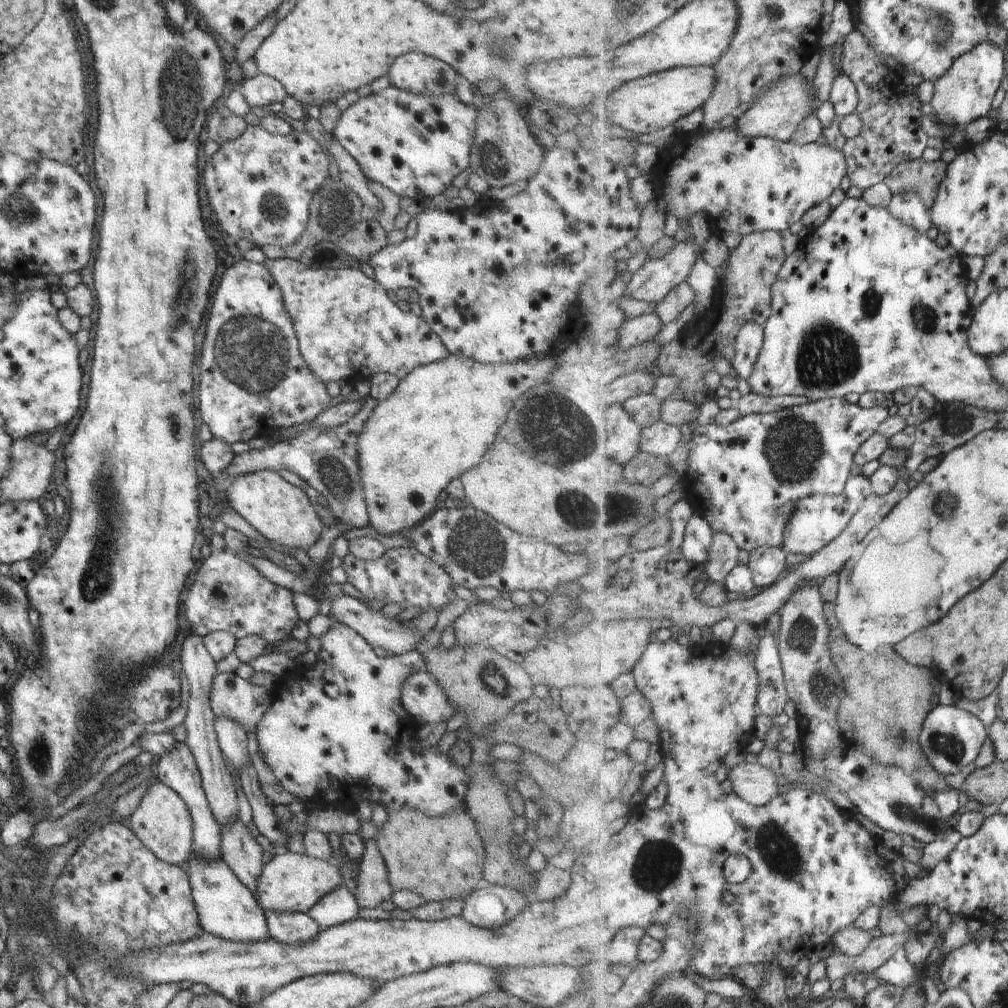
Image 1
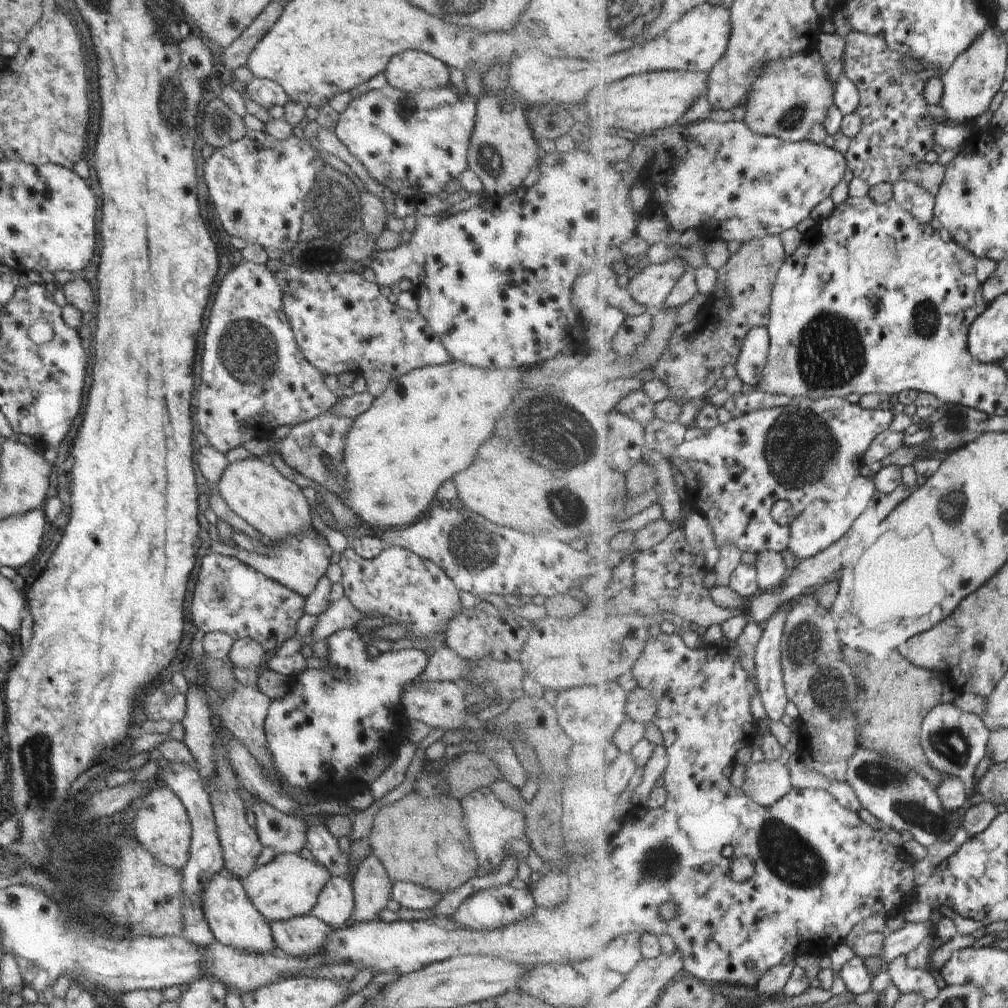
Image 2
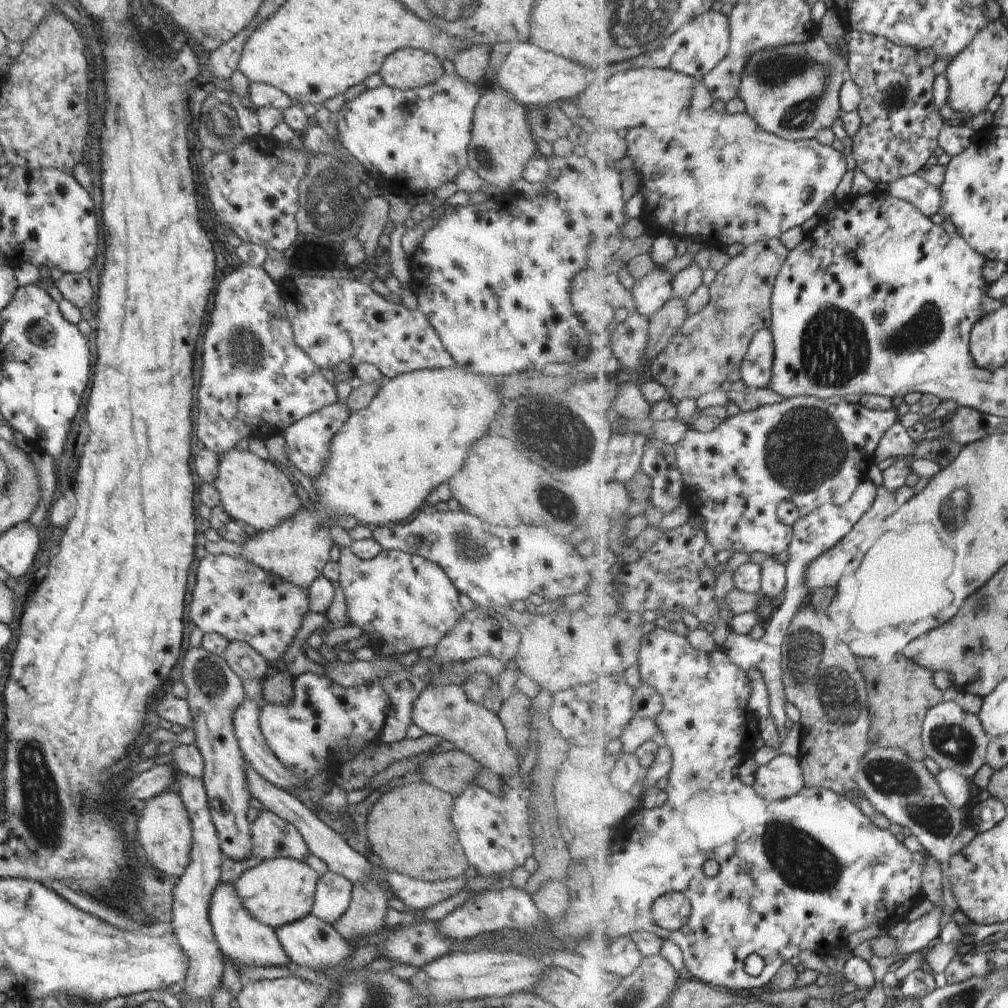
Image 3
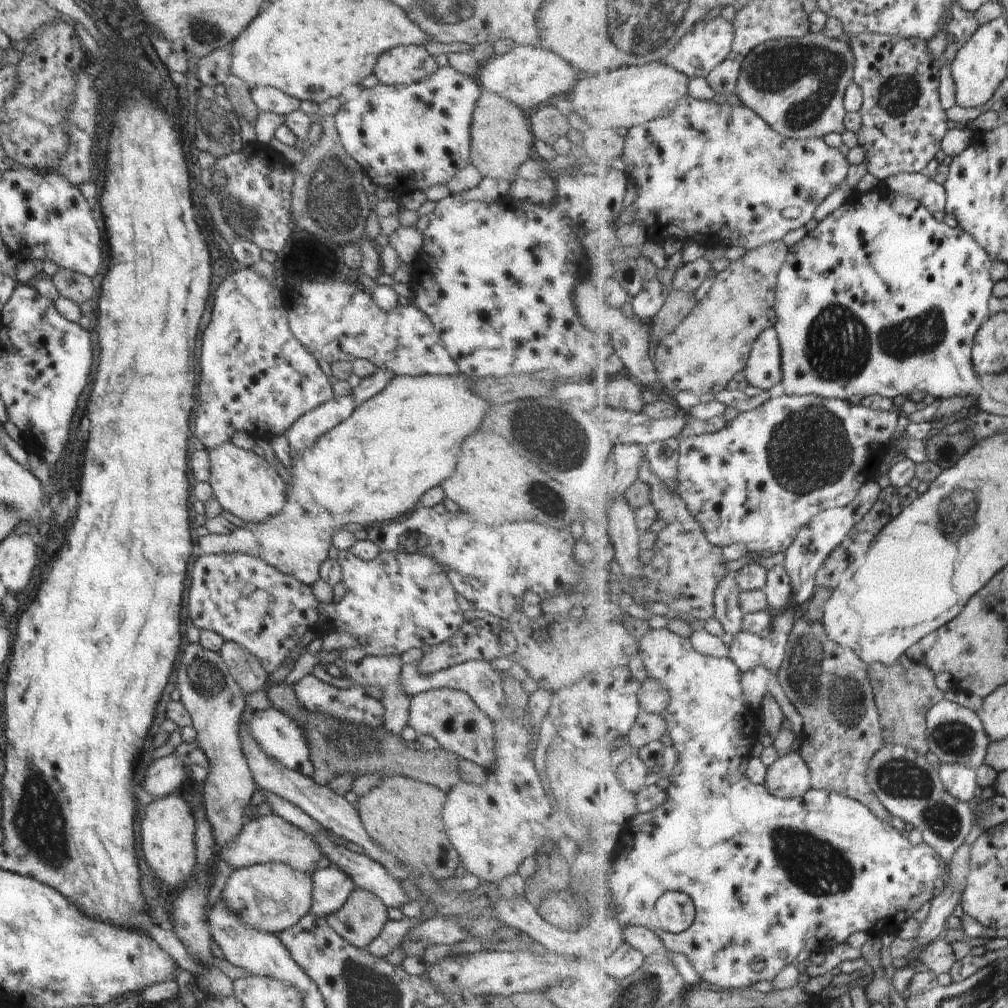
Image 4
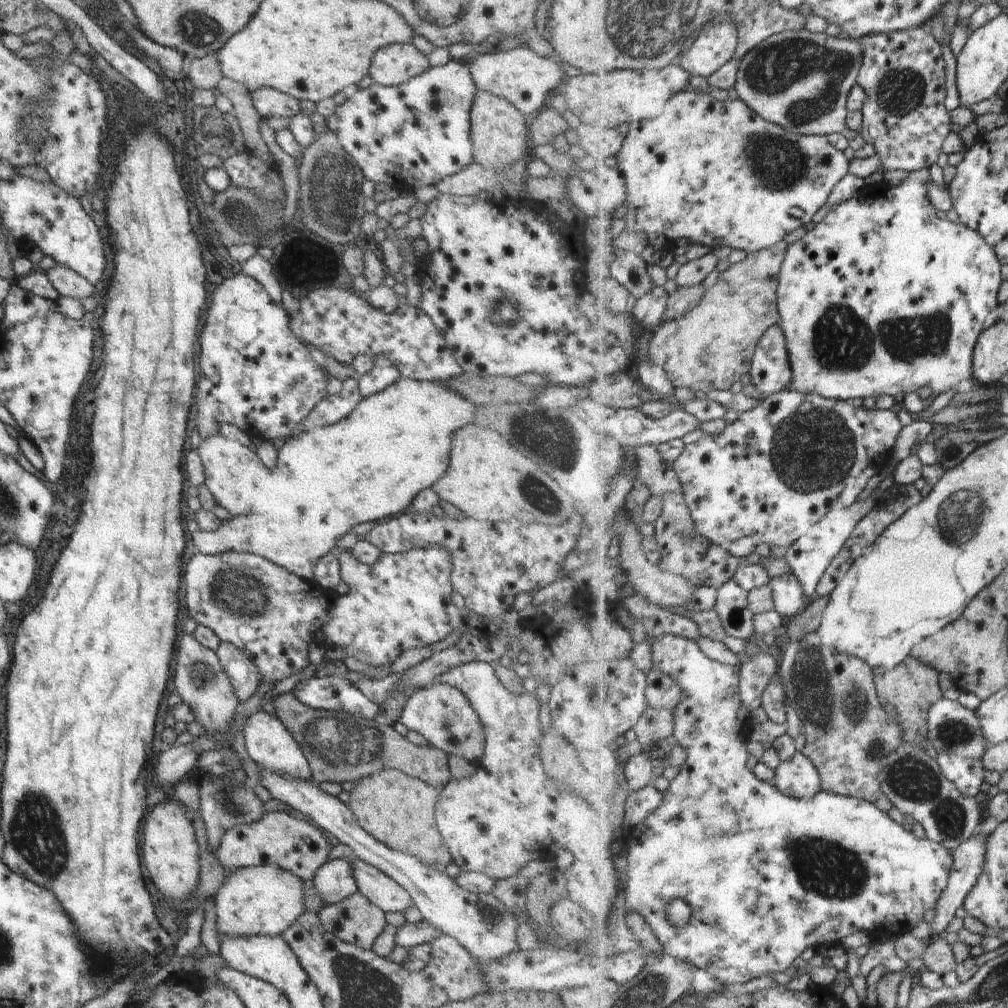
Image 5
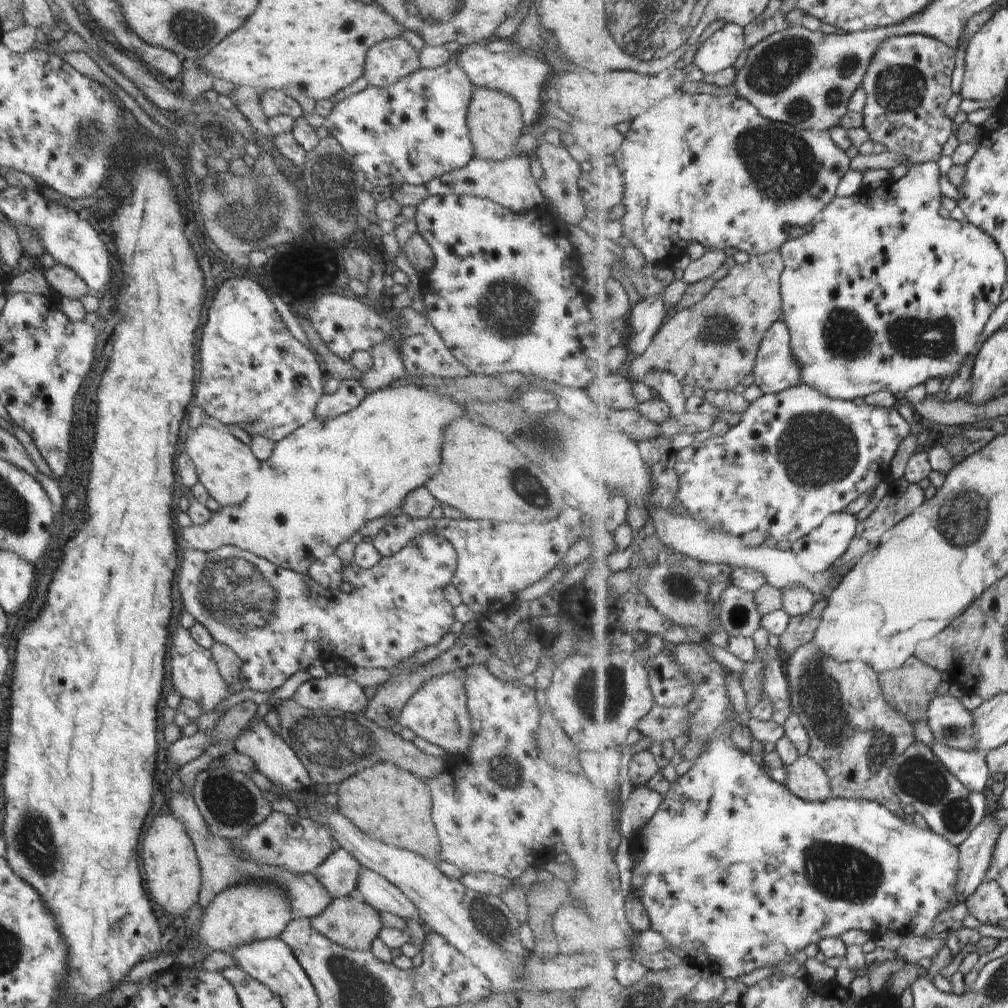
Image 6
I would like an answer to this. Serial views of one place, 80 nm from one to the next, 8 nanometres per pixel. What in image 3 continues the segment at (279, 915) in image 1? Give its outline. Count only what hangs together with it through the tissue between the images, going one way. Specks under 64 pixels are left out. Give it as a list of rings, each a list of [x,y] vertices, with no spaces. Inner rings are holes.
[[[311,912],[300,920],[278,927],[275,930],[275,935],[278,937],[284,952],[288,955],[290,962],[308,966],[308,968],[315,971],[330,970],[330,968],[338,966],[344,958],[351,958],[352,953],[355,951],[354,947],[350,947],[331,924],[320,920]]]

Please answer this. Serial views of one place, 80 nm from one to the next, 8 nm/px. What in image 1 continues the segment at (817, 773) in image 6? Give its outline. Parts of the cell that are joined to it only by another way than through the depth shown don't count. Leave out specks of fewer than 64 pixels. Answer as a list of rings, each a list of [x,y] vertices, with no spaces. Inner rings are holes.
[[[741,762],[729,772],[734,792],[745,801],[764,806],[779,794],[776,773],[767,769],[762,763]]]

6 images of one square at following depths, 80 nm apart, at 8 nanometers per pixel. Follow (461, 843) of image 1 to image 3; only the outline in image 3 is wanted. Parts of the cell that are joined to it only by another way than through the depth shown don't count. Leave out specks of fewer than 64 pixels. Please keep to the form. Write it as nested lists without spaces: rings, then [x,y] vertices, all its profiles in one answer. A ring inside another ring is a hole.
[[[424,781],[402,784],[382,796],[370,810],[366,828],[371,852],[377,854],[382,860],[384,869],[427,883],[465,878],[464,872],[470,864],[459,843],[454,823],[451,821],[453,800],[447,792]]]

